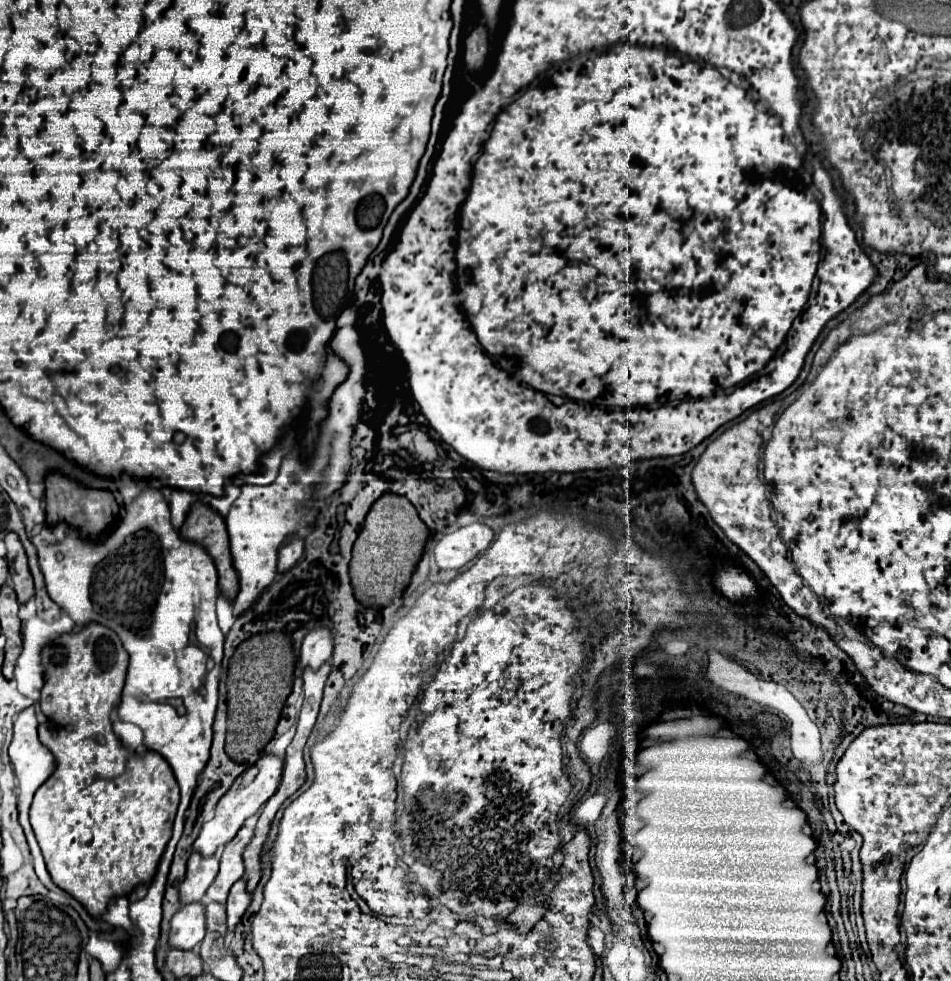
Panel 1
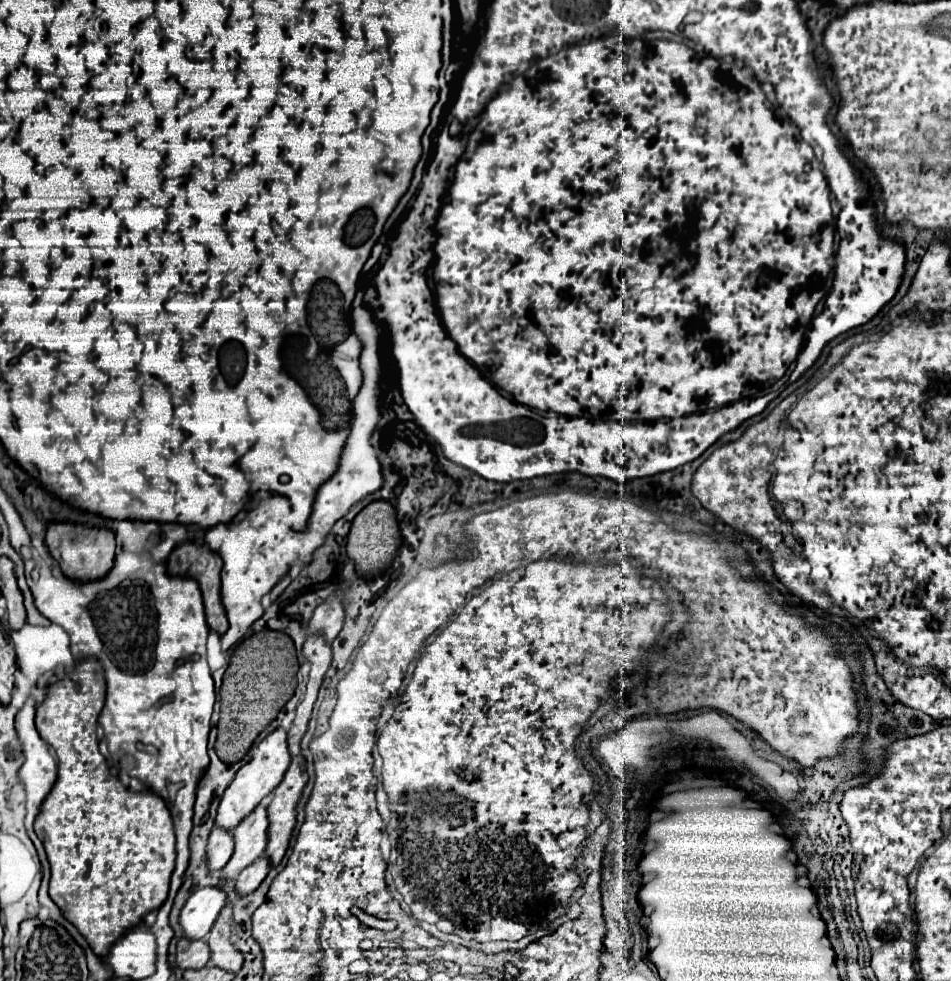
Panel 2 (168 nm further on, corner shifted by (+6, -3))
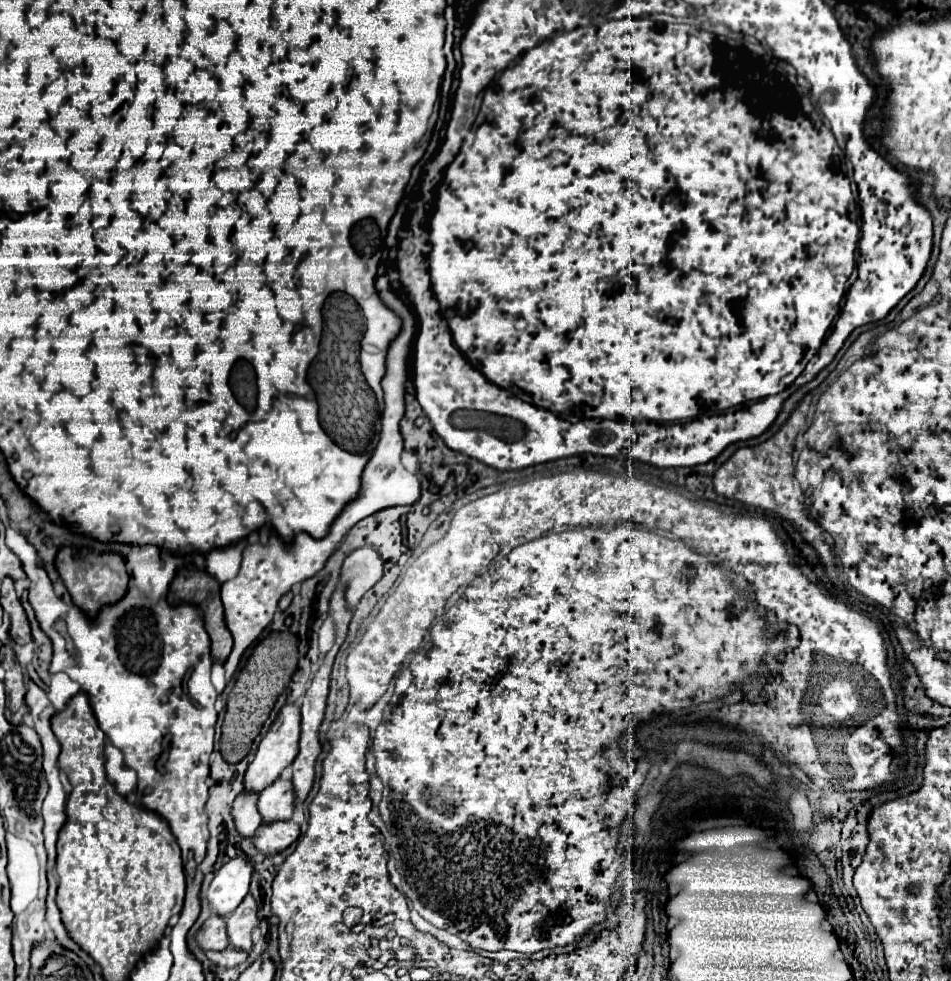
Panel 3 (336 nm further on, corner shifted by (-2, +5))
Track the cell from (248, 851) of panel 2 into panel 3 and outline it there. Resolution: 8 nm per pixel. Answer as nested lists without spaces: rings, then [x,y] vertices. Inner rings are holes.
[[[275,780],[271,786],[267,786],[257,800],[257,810],[263,818],[261,824],[267,822],[279,822],[289,820],[295,812],[295,796],[291,780]]]

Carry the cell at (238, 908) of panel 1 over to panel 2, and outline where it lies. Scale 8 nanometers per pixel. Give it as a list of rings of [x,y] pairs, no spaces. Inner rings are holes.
[[[263,854],[253,864],[249,864],[247,870],[243,870],[239,874],[237,892],[239,894],[251,894],[263,882],[263,878],[269,874],[269,870],[271,870],[271,860],[267,858],[267,854]]]

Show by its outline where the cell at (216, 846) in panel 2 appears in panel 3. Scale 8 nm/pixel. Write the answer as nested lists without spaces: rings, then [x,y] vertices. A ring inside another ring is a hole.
[[[239,794],[233,802],[233,822],[237,832],[243,838],[249,838],[255,834],[255,830],[261,824],[261,816],[257,812],[257,796],[255,794]]]

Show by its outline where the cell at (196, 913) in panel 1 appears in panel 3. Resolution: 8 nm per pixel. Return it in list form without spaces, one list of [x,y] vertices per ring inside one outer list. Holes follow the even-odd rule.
[[[235,858],[215,872],[207,890],[207,900],[213,914],[227,918],[247,896],[253,864],[249,858]]]

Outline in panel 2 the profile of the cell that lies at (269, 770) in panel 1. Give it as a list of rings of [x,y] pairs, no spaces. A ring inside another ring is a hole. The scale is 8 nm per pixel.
[[[277,728],[265,740],[261,740],[257,744],[251,760],[243,768],[239,768],[239,772],[235,774],[235,780],[229,784],[229,788],[225,790],[225,794],[221,798],[217,818],[215,818],[217,820],[215,826],[223,826],[223,828],[233,830],[237,826],[237,822],[241,822],[269,792],[273,792],[279,786],[287,768],[289,768],[287,732],[283,728]]]

